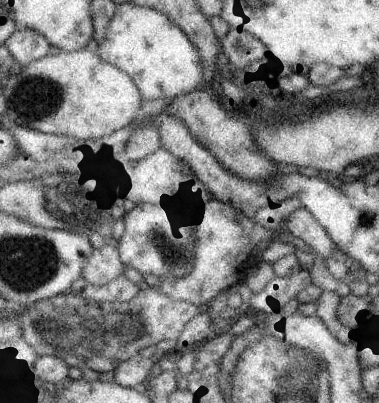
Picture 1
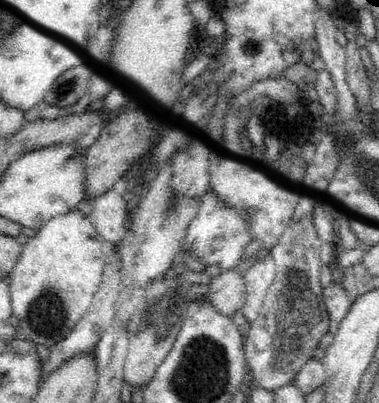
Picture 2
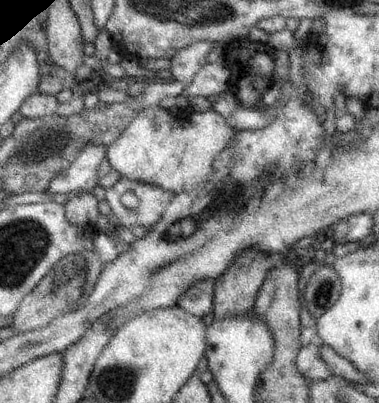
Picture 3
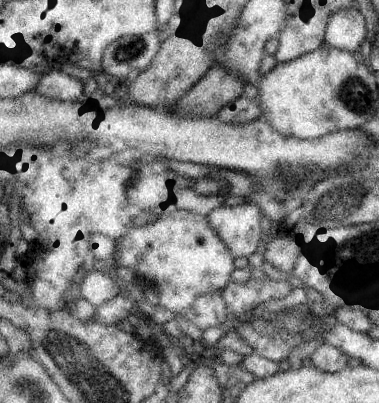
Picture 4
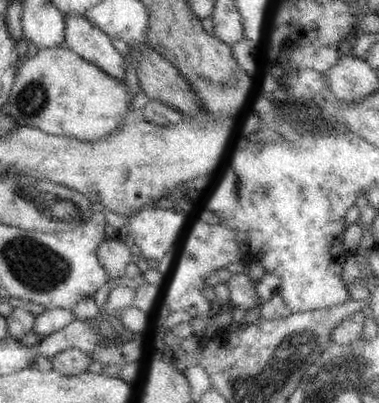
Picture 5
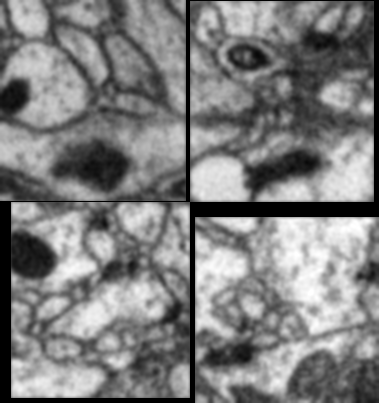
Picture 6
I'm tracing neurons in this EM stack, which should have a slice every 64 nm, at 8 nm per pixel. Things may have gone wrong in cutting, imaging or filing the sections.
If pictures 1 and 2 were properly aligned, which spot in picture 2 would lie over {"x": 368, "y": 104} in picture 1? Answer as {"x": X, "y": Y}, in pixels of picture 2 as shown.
{"x": 138, "y": 22}

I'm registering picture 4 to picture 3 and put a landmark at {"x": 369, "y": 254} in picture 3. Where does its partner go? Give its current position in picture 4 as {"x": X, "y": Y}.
{"x": 71, "y": 55}

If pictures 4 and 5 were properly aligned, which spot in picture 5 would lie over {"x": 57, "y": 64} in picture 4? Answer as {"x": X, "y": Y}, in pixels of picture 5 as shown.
{"x": 293, "y": 56}

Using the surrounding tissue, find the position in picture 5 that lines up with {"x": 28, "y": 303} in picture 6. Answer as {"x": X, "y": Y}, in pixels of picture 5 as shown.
{"x": 36, "y": 313}

